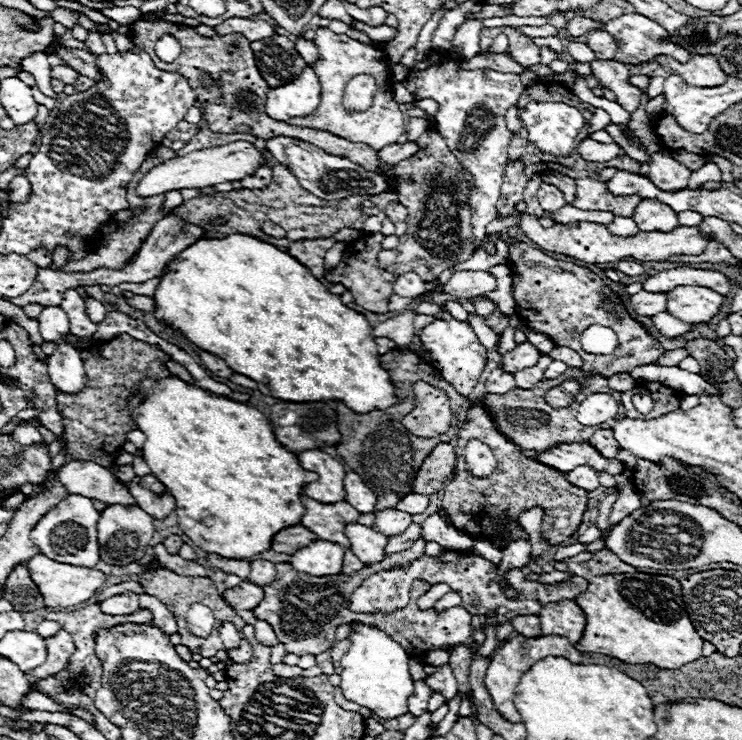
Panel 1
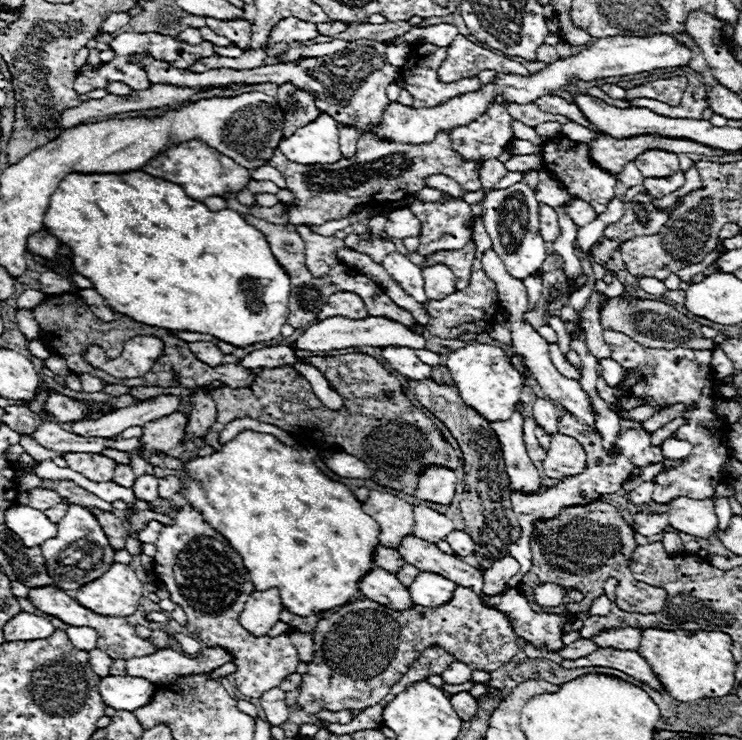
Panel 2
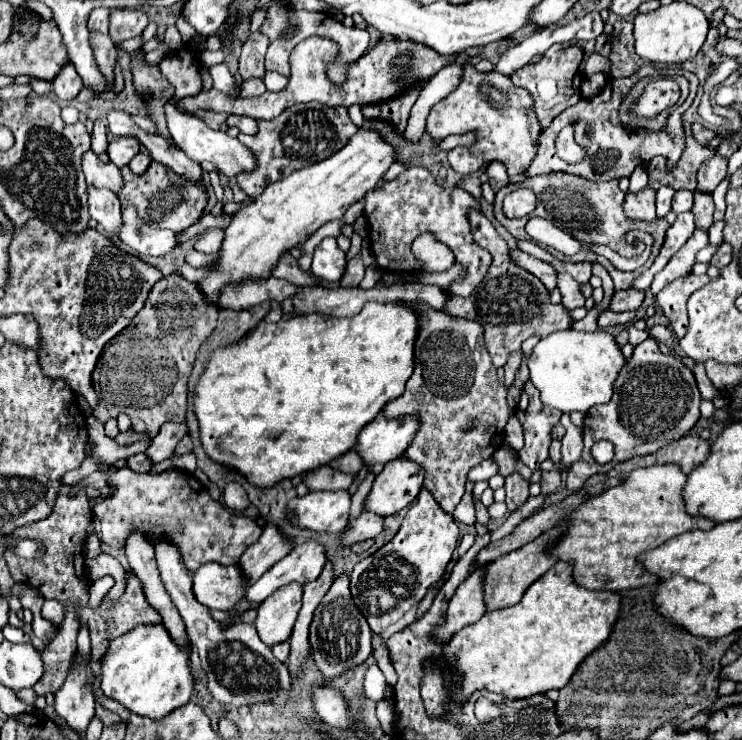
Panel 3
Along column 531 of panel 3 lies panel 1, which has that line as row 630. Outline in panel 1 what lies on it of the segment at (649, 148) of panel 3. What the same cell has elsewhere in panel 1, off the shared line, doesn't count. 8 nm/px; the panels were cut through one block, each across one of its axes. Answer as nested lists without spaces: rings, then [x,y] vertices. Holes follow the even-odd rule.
[[[142,594],[142,596],[140,596],[140,608],[150,608],[152,614],[154,614],[152,624],[156,624],[158,628],[164,628],[164,632],[174,634],[174,632],[178,630],[178,624],[176,624],[174,614],[172,614],[156,596]]]

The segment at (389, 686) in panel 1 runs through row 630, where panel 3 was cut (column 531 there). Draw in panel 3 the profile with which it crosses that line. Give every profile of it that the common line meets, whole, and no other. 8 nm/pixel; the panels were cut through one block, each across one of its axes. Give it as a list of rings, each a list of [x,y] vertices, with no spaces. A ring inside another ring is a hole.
[[[560,330],[548,334],[534,346],[528,358],[528,370],[530,382],[538,388],[540,400],[546,406],[560,412],[588,412],[592,406],[606,404],[612,398],[612,384],[624,362],[620,346],[608,332]]]

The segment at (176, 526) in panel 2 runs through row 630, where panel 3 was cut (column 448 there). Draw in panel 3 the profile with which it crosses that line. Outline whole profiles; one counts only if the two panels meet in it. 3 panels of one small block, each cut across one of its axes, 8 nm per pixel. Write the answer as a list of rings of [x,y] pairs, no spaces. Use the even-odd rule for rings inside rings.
[[[408,168],[384,188],[372,190],[366,196],[364,214],[368,220],[370,250],[374,252],[376,264],[384,272],[406,274],[420,270],[420,262],[414,260],[410,246],[414,238],[418,238],[422,232],[436,232],[436,240],[446,244],[454,252],[456,260],[460,260],[460,264],[464,266],[464,276],[450,284],[450,292],[456,296],[470,296],[492,264],[492,256],[488,256],[488,252],[472,240],[468,226],[470,208],[478,208],[478,202],[462,188],[448,190],[438,184],[426,168]]]

